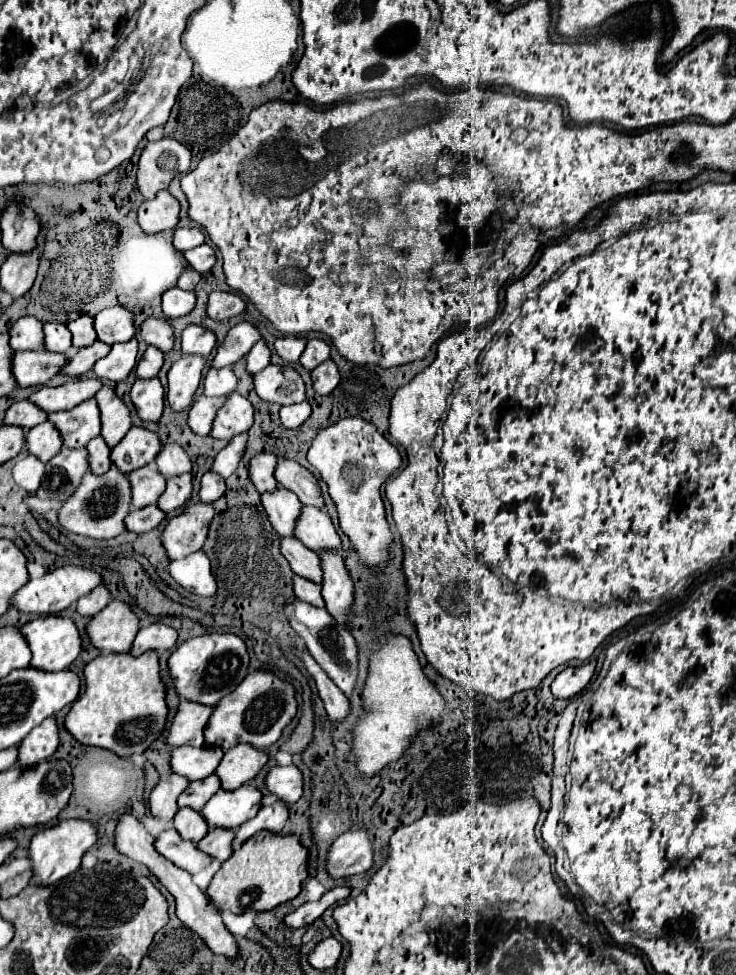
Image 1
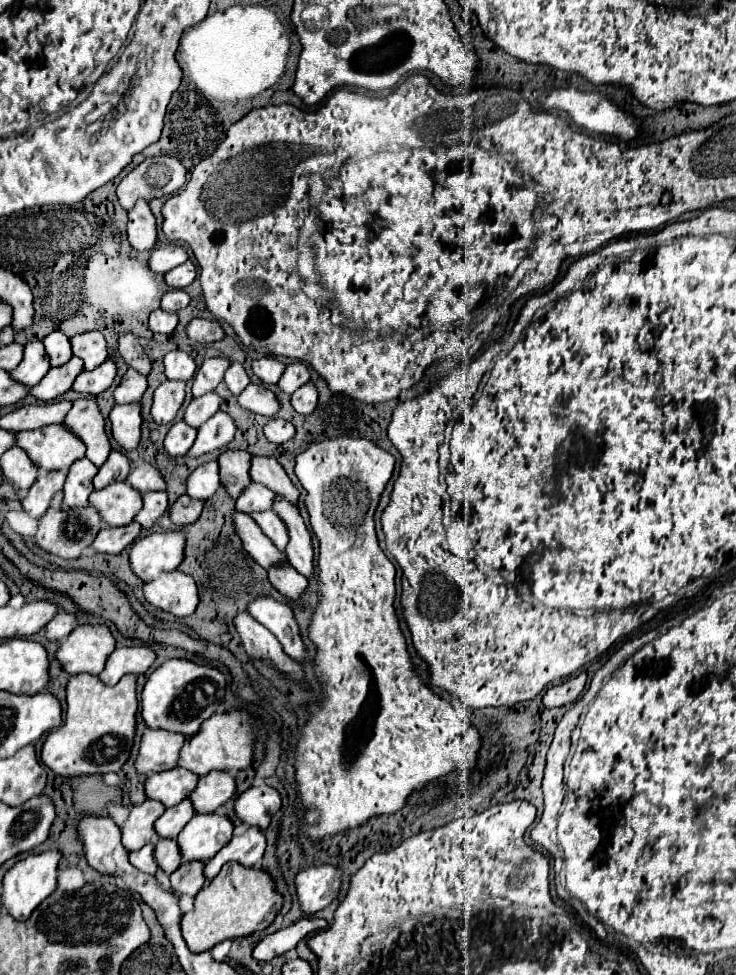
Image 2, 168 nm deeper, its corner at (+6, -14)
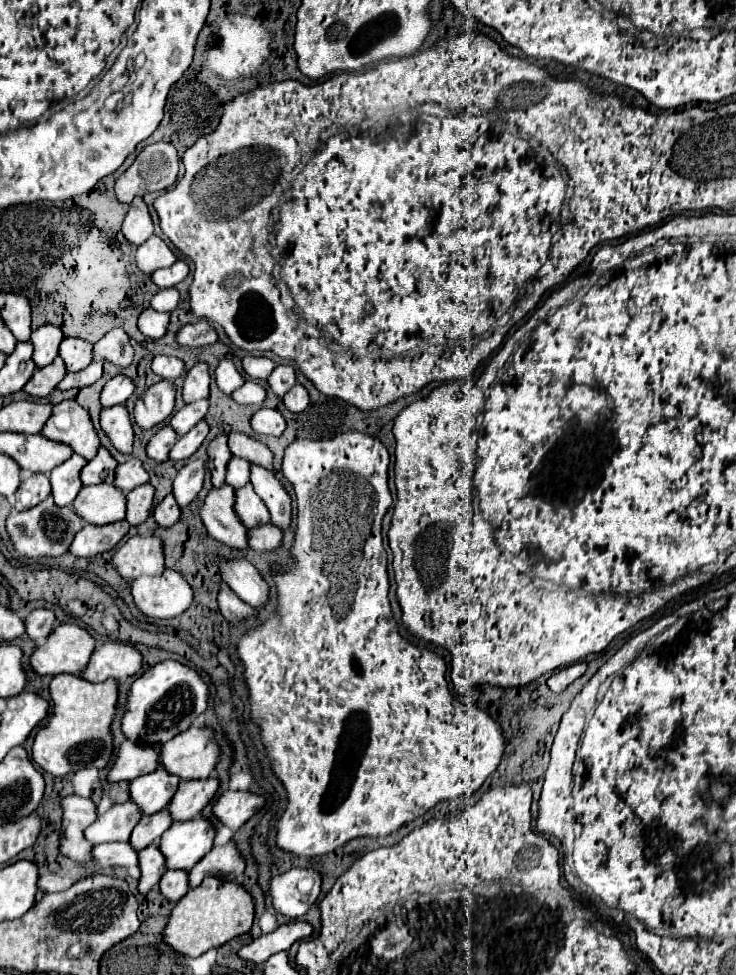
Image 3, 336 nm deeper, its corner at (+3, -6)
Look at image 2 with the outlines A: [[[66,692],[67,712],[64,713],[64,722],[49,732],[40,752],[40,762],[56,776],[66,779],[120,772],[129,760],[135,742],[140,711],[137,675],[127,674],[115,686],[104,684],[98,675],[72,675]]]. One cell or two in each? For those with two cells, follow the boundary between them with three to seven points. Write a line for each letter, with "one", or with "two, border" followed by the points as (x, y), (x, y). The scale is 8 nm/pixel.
A: one

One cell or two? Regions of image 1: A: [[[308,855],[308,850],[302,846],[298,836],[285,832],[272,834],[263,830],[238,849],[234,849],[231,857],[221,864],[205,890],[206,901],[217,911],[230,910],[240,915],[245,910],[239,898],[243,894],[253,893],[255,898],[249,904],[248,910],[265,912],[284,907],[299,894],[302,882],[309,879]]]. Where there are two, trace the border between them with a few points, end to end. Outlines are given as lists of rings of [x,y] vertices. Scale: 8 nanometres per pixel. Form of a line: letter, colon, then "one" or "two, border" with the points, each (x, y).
A: one

